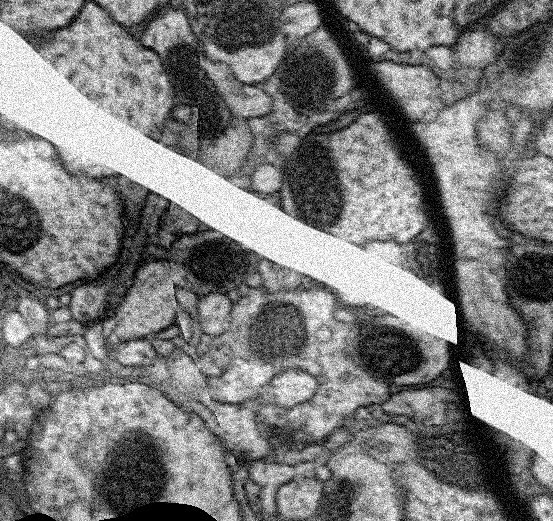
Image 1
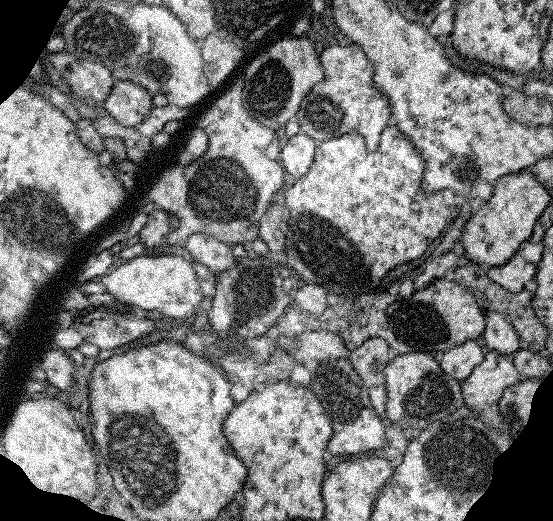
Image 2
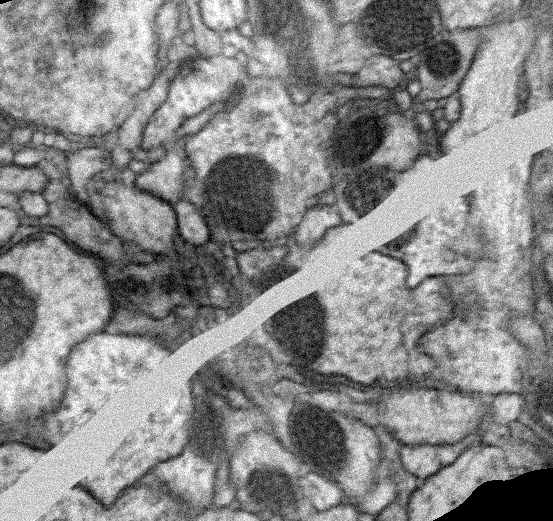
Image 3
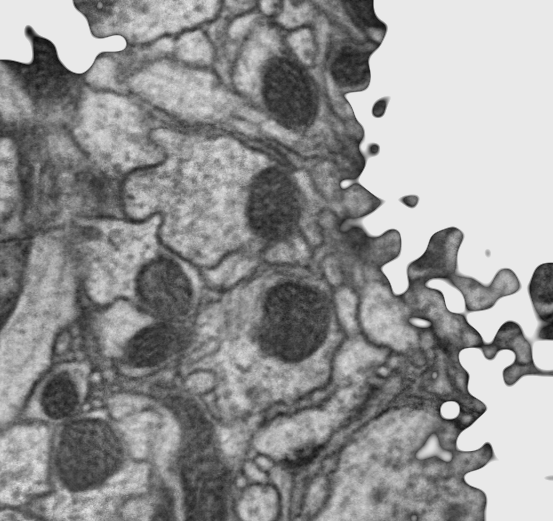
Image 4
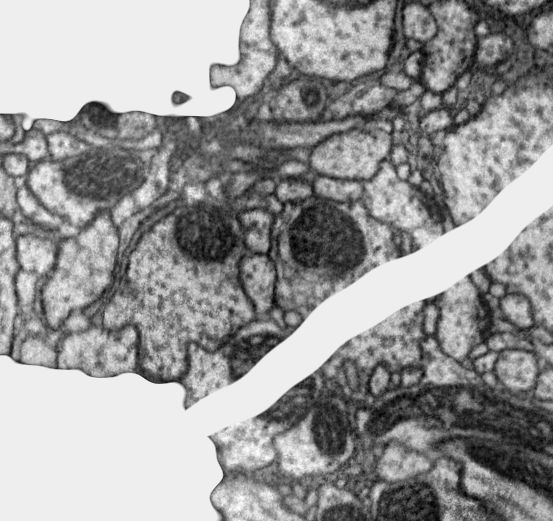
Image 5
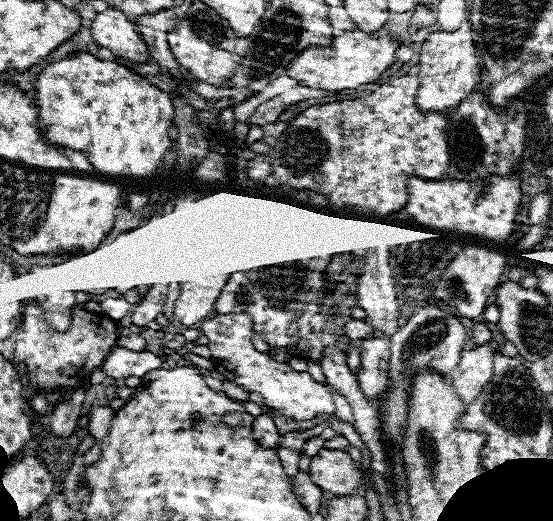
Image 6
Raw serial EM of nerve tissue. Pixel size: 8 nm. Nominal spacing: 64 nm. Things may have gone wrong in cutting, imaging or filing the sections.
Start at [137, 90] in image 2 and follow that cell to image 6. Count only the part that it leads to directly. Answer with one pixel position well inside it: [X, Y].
[332, 470]

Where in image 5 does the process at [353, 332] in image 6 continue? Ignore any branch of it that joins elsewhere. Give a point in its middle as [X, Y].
[380, 381]

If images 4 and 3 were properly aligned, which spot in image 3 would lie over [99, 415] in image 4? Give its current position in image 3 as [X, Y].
[400, 55]

